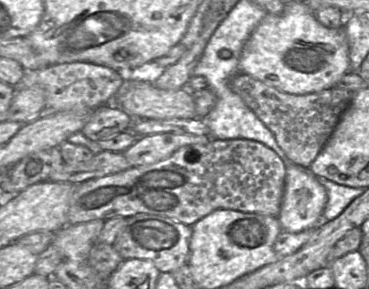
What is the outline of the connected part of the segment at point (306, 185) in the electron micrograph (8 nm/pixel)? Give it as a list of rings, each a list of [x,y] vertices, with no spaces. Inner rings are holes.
[[[286,167],[285,188],[278,220],[285,232],[314,229],[322,222],[327,202],[325,187],[308,168]]]

